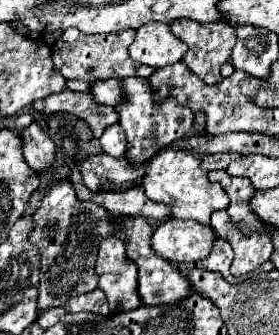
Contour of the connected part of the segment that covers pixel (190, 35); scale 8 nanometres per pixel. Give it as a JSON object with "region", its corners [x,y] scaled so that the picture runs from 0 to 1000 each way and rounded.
{"region":[[[627,63],[613,75],[613,93],[620,104],[634,104],[649,122],[670,128],[677,152],[670,164],[656,170],[656,188],[713,230],[728,236],[735,248],[763,254],[763,248],[785,248],[799,230],[785,218],[785,200],[821,182],[828,170],[828,152],[835,152],[835,134],[849,128],[842,116],[842,93],[828,75],[806,75],[806,69],[699,69],[699,63]]]}

